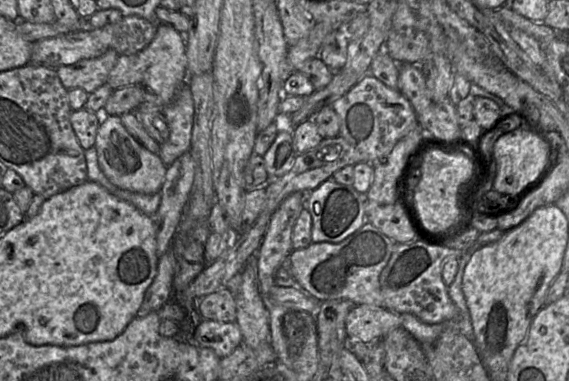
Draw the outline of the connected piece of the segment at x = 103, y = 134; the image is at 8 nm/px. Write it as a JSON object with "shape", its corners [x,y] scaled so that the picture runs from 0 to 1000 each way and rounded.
{"shape":[[[181,302],[176,310],[165,383],[174,438],[199,486],[251,509],[283,501],[293,436],[279,407],[264,399],[236,365],[216,331],[209,302]]]}

